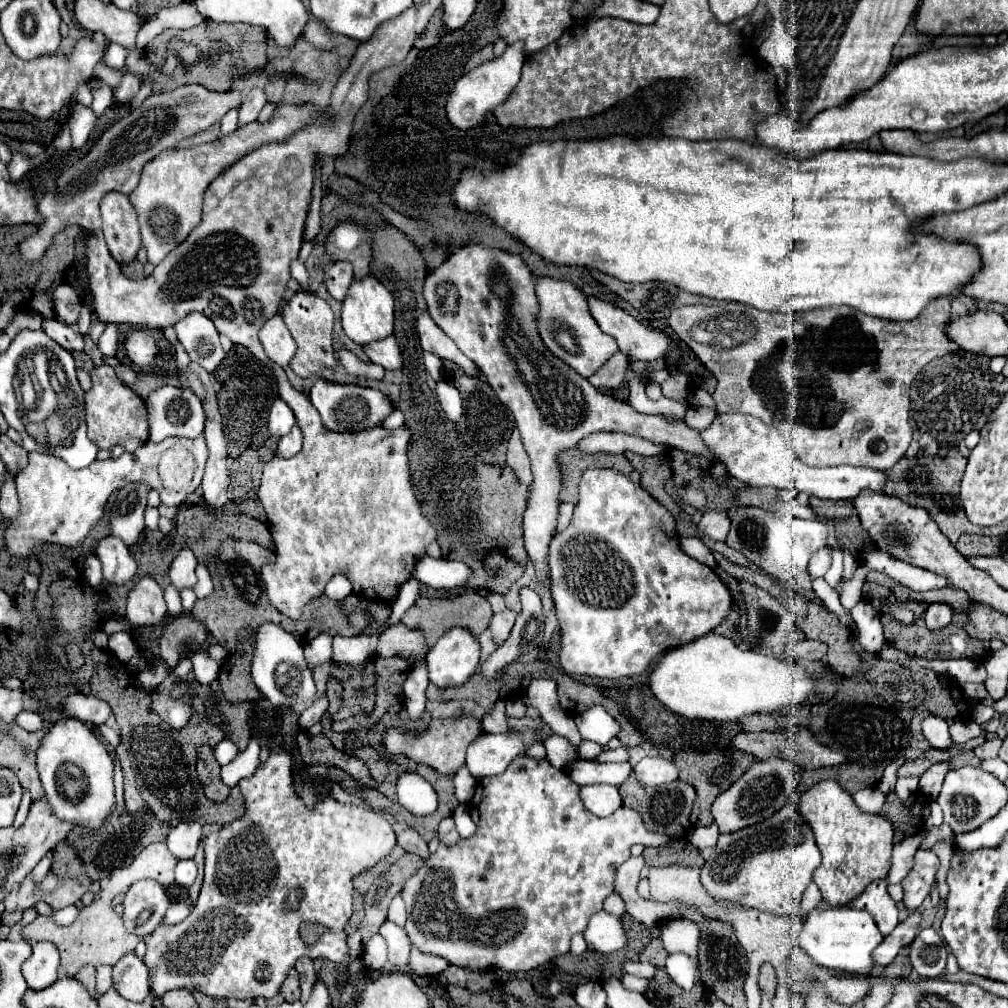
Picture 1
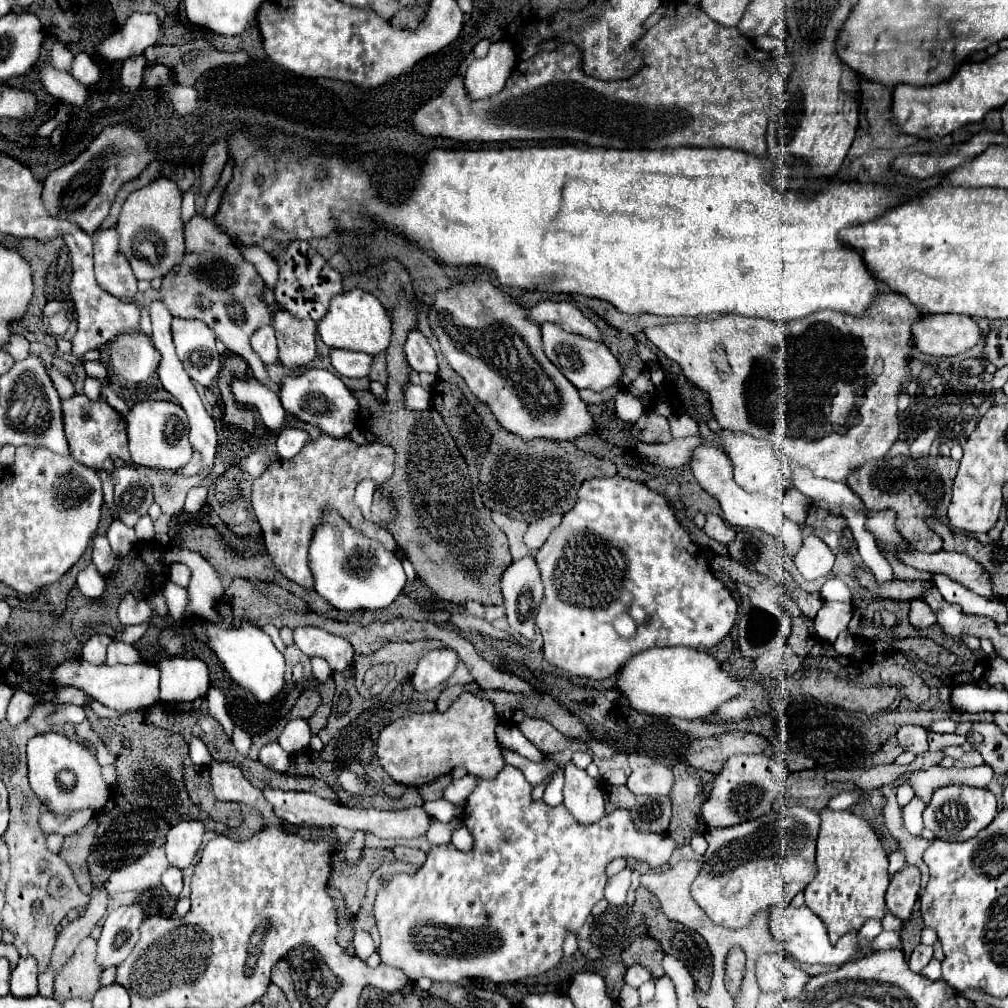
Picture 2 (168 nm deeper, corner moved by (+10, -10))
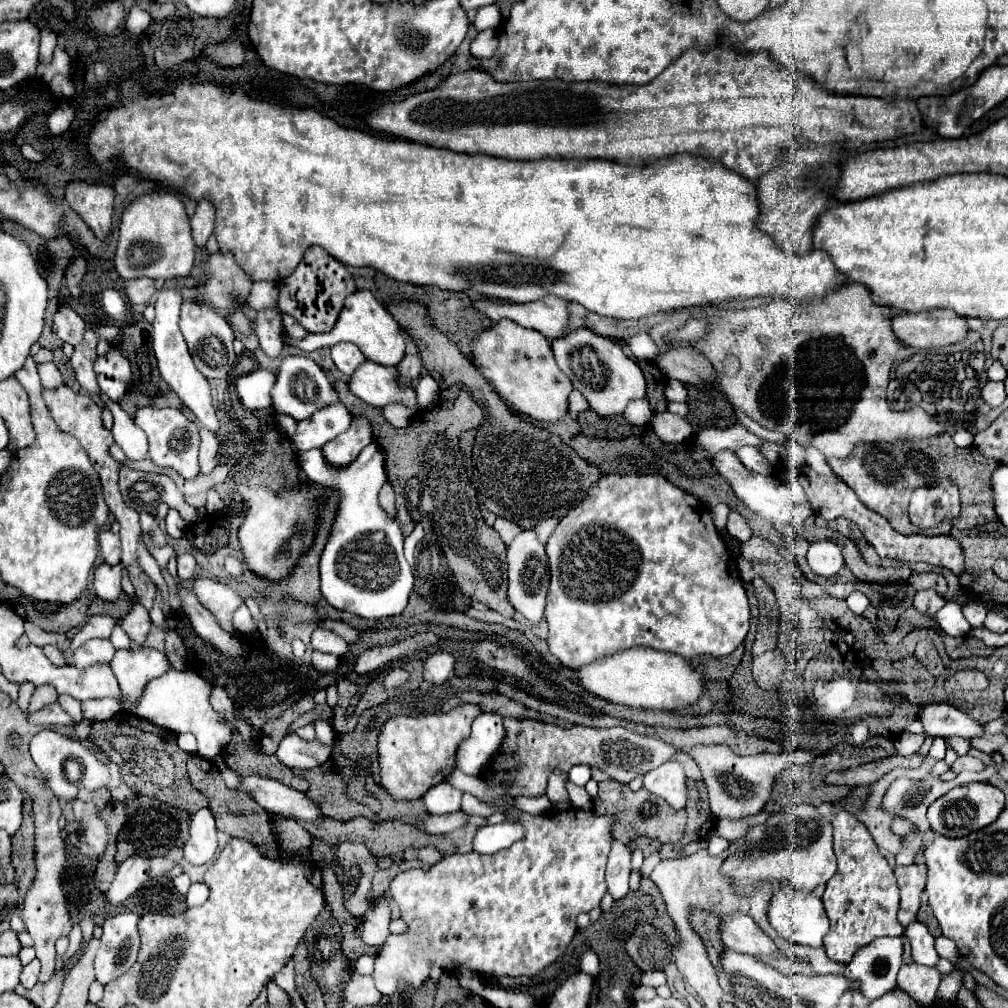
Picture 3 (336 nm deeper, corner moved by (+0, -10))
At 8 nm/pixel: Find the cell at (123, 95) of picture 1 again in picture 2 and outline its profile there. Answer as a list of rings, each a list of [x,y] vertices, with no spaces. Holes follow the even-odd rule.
[[[41,46],[39,64],[41,64],[41,68],[39,68],[41,84],[47,90],[47,94],[59,98],[65,104],[73,104],[73,106],[83,106],[85,104],[85,100],[87,100],[87,88],[81,86],[81,82],[77,82],[67,72],[57,70],[51,64],[51,56],[49,56],[49,50],[45,46]]]

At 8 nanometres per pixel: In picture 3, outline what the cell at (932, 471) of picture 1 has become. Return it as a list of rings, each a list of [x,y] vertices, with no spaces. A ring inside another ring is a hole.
[[[939,434],[927,440],[897,440],[897,442],[873,442],[873,444],[859,444],[851,458],[847,460],[829,460],[829,466],[839,474],[849,488],[855,490],[859,500],[875,510],[881,512],[883,518],[891,522],[891,526],[905,536],[911,534],[925,534],[925,536],[941,536],[949,534],[949,528],[931,528],[921,530],[911,524],[907,518],[909,498],[917,488],[935,484],[939,480],[953,480],[959,486],[961,494],[961,520],[957,522],[959,528],[973,528],[981,522],[995,522],[997,514],[991,504],[991,474],[999,466],[995,460],[987,460],[985,456],[975,456],[973,448],[959,450],[951,436]]]

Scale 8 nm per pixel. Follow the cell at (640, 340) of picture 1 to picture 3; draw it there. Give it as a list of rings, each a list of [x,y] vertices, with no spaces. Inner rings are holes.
[[[547,296],[539,302],[525,302],[525,304],[495,304],[487,300],[477,300],[475,308],[487,314],[493,322],[509,318],[523,328],[539,330],[551,340],[565,336],[571,326],[569,302],[555,296]]]

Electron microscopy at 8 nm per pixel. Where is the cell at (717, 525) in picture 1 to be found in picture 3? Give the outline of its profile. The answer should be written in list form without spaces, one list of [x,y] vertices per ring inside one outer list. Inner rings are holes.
[[[731,510],[731,512],[729,512],[727,532],[729,532],[733,538],[737,538],[739,542],[747,542],[747,540],[753,536],[747,520],[745,520],[737,510]]]

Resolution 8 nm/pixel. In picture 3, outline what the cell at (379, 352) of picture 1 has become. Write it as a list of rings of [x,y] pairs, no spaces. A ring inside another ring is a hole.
[[[341,342],[341,344],[333,346],[333,348],[331,348],[331,358],[333,358],[335,366],[337,366],[345,376],[351,376],[351,374],[365,362],[363,352],[361,352],[355,344],[349,344],[349,342]]]

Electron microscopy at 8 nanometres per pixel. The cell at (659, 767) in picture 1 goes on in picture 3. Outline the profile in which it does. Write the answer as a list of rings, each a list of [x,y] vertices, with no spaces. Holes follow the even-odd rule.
[[[665,762],[643,778],[643,788],[665,798],[675,810],[685,806],[687,800],[687,788],[685,788],[685,772],[679,762]]]

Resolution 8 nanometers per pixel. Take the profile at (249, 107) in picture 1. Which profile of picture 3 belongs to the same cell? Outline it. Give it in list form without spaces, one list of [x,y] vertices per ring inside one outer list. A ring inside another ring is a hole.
[[[201,200],[201,204],[197,204],[195,216],[191,218],[193,238],[197,246],[205,246],[209,234],[213,232],[213,224],[215,224],[215,206],[211,204],[211,200]]]

